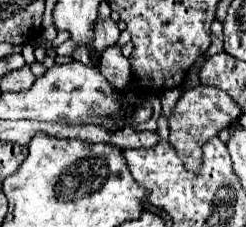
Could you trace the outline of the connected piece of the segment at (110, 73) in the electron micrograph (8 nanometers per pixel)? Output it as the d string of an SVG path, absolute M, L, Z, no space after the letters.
M127 30L121 31L119 37L118 47L112 47L112 49L106 49L104 55L100 58L100 73L110 81L110 85L114 85L118 91L124 91L130 87L132 83L132 71L130 71L130 63L128 59L122 55L122 45L130 41L130 33Z

